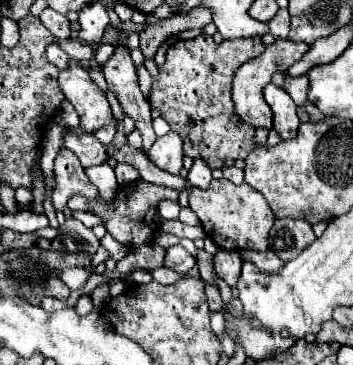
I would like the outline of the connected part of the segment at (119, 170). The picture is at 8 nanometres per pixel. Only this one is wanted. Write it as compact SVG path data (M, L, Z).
M117 163L117 167L115 167L115 175L117 175L117 181L119 181L119 185L133 183L133 181L137 181L137 179L139 179L137 171L135 171L133 167L125 165L125 163Z

